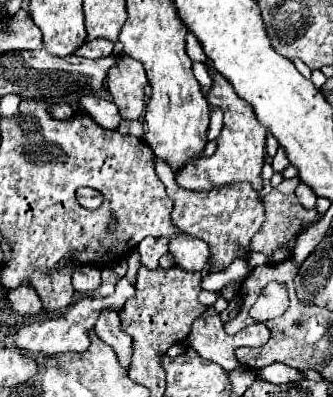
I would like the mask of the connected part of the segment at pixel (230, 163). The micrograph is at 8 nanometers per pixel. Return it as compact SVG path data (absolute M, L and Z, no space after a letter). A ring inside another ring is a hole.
M210 68L210 76L212 76L212 88L206 92L206 100L210 106L218 106L224 112L224 126L222 126L220 136L216 138L218 146L210 158L190 160L186 166L174 172L176 184L186 190L206 192L218 184L250 182L254 190L260 190L262 188L260 170L264 166L264 154L266 154L264 150L266 148L266 128L258 124L252 108L232 92L230 82L224 76L220 76L214 68Z

